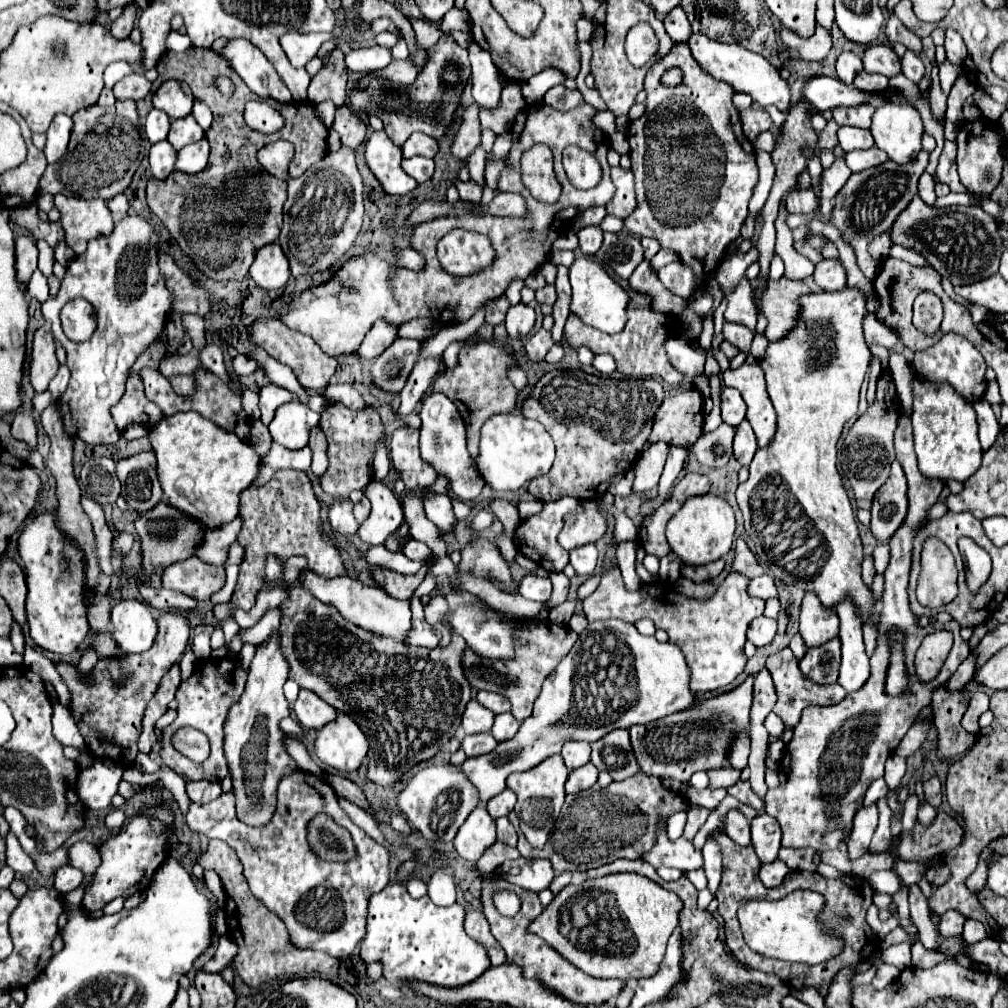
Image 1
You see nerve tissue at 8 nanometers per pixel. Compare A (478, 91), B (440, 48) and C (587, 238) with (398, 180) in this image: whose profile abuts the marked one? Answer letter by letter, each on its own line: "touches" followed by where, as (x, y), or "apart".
A: apart
B: touches (391, 138)
C: apart

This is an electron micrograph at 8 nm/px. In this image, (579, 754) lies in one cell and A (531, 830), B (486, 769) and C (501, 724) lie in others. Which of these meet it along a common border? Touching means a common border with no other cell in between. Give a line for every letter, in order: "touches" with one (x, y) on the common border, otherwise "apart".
A: touches (563, 761)
B: touches (573, 740)
C: apart

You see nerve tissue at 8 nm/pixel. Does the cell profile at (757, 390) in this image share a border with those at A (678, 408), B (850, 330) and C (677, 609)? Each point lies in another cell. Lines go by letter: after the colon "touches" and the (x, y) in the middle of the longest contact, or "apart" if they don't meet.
A: apart
B: touches (770, 401)
C: apart

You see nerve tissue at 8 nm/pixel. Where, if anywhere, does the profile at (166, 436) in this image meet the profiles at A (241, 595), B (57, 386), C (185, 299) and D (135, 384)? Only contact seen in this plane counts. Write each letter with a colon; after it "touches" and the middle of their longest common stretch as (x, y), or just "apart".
A: touches (240, 494)
B: apart
C: apart
D: touches (157, 423)

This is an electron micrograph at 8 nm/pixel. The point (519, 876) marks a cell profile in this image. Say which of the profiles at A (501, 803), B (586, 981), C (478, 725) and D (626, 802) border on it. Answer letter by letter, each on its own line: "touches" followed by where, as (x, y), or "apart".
A: apart
B: touches (514, 884)
C: apart
D: touches (543, 858)

